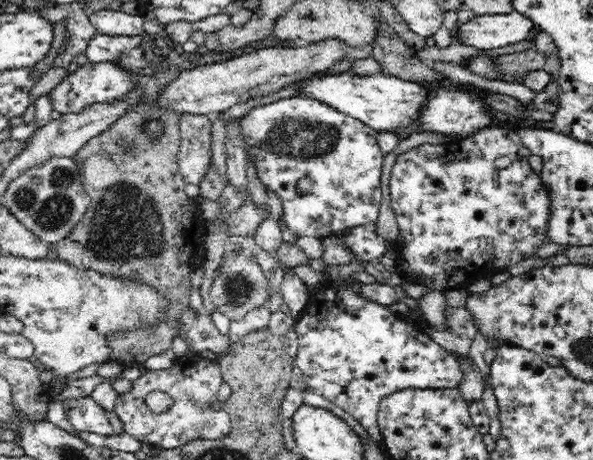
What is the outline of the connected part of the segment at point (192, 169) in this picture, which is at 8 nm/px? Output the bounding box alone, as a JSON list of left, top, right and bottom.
[177,113,212,185]

